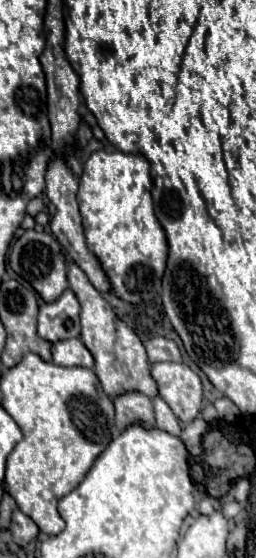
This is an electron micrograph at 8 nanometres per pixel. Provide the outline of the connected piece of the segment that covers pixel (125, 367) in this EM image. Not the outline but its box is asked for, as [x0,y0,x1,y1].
[67,262,157,398]

